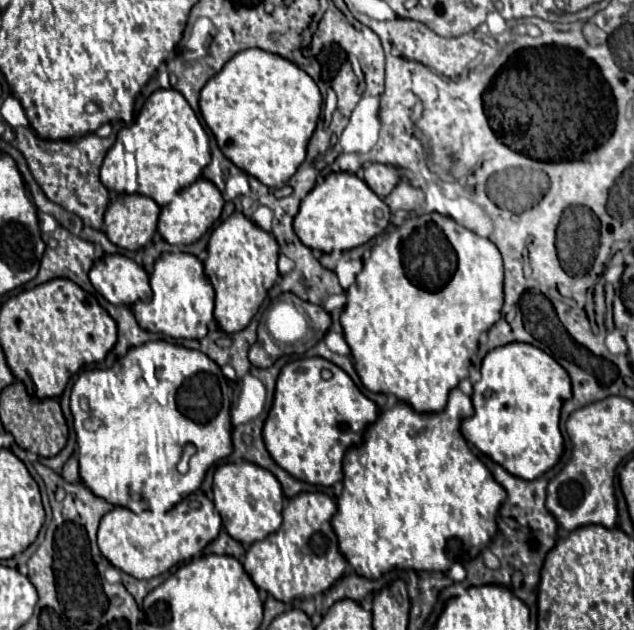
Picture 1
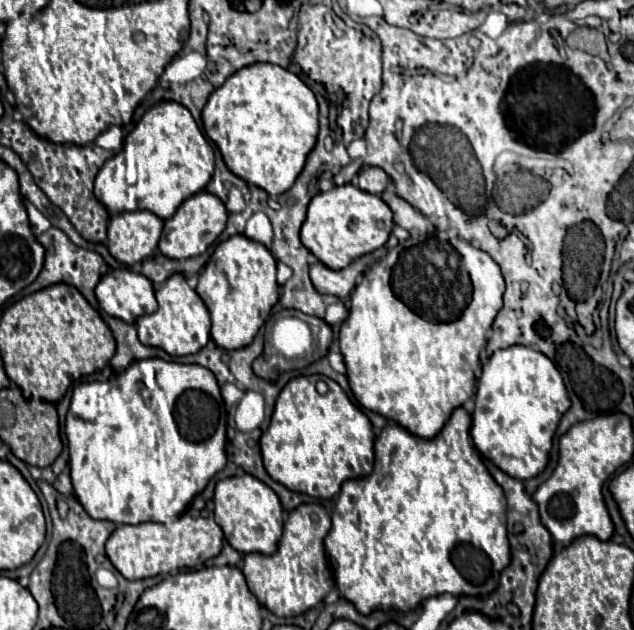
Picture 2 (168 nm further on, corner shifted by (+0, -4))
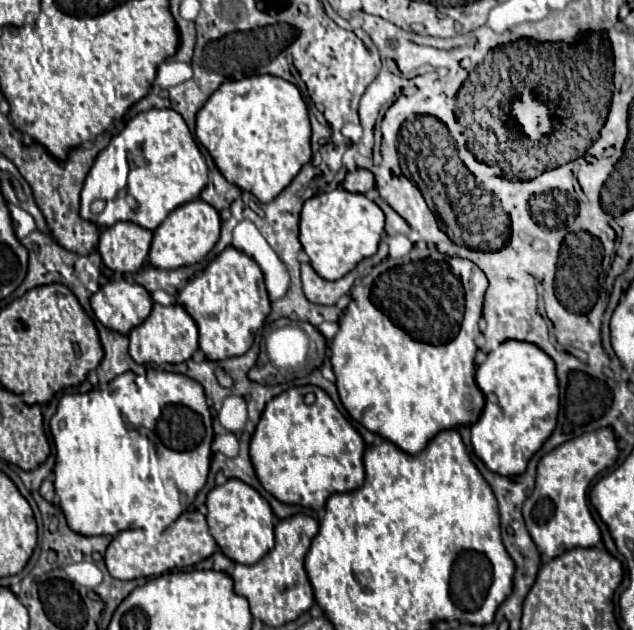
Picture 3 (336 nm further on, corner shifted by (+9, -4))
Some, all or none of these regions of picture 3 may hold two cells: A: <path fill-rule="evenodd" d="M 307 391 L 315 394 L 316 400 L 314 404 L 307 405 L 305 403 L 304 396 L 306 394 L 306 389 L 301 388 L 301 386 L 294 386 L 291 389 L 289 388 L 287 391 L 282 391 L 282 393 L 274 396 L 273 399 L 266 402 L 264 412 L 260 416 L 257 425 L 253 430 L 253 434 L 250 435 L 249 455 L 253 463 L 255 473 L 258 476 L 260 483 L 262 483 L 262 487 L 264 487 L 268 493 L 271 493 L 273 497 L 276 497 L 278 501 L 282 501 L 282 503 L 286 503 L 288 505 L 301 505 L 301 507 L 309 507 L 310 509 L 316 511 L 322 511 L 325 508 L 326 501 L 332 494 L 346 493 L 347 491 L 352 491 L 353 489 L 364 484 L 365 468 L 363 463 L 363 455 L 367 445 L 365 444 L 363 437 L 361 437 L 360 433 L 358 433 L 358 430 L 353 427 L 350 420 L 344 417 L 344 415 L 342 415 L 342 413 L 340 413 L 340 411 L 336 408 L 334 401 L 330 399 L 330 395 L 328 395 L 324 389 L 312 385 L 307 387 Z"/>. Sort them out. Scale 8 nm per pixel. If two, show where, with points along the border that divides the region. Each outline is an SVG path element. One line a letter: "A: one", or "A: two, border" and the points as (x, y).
A: one

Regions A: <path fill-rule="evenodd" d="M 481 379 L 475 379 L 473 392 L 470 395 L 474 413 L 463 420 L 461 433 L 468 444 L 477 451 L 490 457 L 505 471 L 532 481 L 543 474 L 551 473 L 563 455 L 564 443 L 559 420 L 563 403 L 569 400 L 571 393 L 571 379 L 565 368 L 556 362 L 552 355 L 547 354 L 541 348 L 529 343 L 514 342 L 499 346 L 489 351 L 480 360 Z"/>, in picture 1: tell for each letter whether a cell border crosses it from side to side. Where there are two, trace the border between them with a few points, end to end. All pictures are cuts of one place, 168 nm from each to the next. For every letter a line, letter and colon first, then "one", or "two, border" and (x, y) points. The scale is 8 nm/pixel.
A: one

